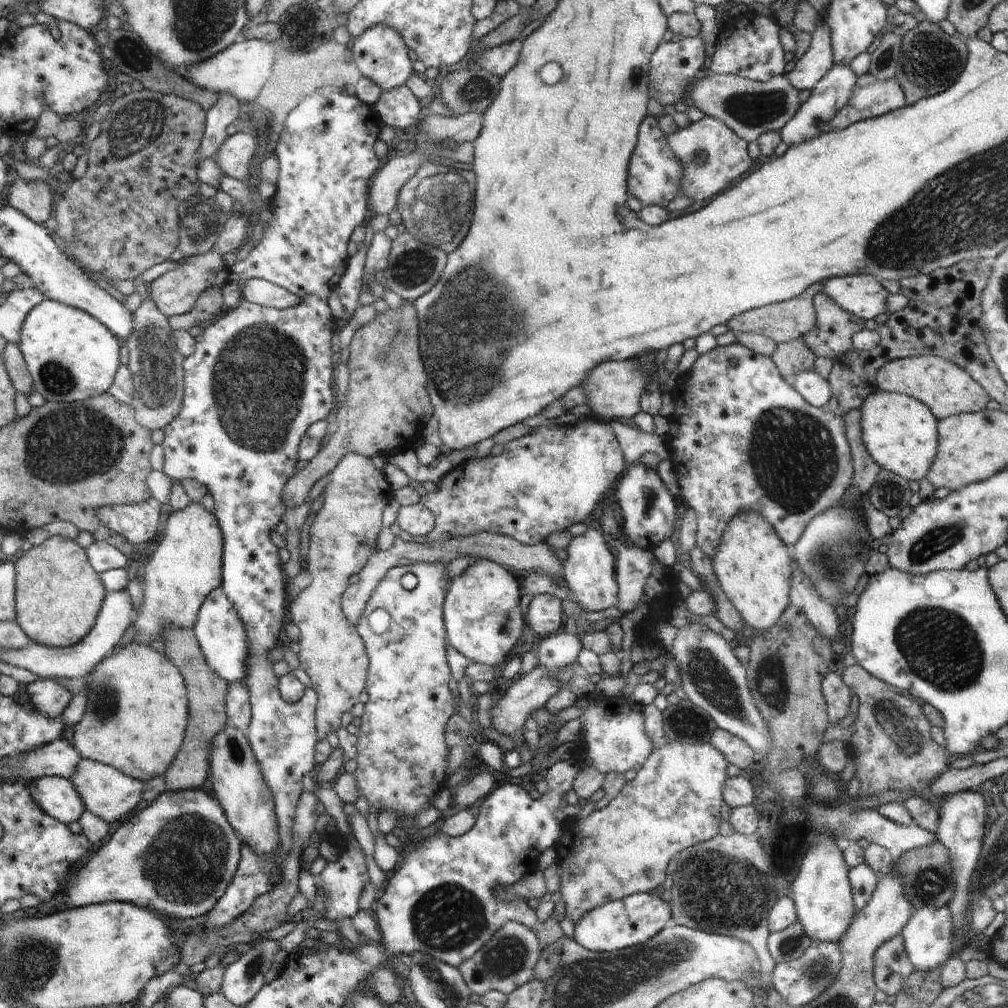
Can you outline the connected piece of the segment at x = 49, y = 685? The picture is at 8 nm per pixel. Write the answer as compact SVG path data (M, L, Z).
M38 679L29 683L25 692L33 708L49 719L60 717L72 696L68 690L52 679Z

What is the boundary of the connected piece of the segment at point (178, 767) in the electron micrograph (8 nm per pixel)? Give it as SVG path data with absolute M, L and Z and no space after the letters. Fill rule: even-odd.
M172 627L163 634L165 654L179 670L184 670L183 678L188 678L187 698L192 698L192 722L187 722L188 738L183 738L183 746L179 749L174 764L166 770L166 790L181 791L198 789L208 786L210 779L210 754L214 738L224 730L226 724L226 711L224 696L226 694L226 681L220 678L207 663L203 649L195 637L195 630Z

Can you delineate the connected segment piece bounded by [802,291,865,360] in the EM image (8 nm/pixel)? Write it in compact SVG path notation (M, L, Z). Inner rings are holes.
M822 291L815 294L813 305L816 324L802 339L816 358L823 356L834 360L854 350L852 337L865 328L865 320L842 310Z

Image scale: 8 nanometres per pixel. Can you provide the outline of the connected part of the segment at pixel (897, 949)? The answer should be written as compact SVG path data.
M897 934L897 937L880 945L874 953L873 965L876 988L887 995L901 992L903 980L915 971L915 966L907 955L901 934Z

